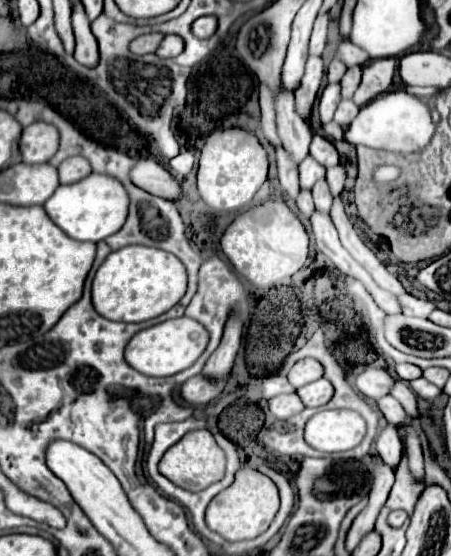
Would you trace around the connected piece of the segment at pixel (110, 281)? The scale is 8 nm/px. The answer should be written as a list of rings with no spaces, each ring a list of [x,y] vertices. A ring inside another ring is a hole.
[[[132,245],[112,251],[98,267],[92,283],[92,303],[94,309],[106,319],[140,323],[172,309],[184,297],[186,285],[188,277],[184,263],[172,253],[156,247]]]

